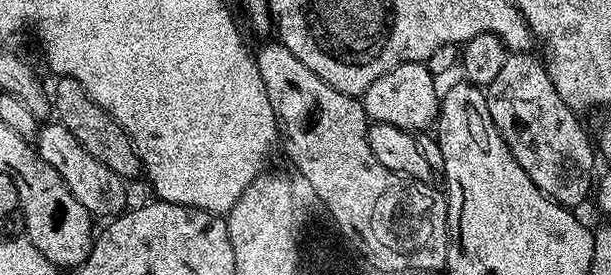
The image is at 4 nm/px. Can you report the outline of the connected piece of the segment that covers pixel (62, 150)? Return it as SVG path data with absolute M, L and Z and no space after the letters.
M50 120L39 129L36 149L42 159L52 164L56 172L60 172L60 180L68 184L68 192L72 192L72 196L76 196L76 200L84 204L90 215L117 216L127 209L127 183L120 176L116 176L112 168L100 164L100 160L96 160L96 156L92 156L92 152L88 152L88 148L84 148L84 144L80 144L80 140L76 140L76 136L72 136L72 132L68 132L62 122Z

